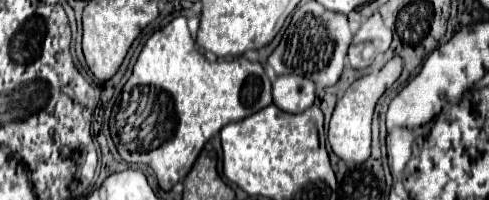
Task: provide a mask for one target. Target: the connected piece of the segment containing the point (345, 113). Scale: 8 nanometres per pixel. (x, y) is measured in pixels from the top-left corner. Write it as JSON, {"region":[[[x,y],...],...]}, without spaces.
{"region":[[[393,57],[391,61],[385,63],[385,67],[379,73],[371,73],[371,75],[357,79],[347,89],[347,93],[337,101],[329,123],[327,139],[333,153],[339,159],[343,159],[345,163],[363,163],[369,159],[369,155],[371,155],[371,119],[373,119],[375,105],[377,105],[379,97],[385,93],[385,89],[391,87],[399,79],[401,69],[403,69],[401,57]]]}

